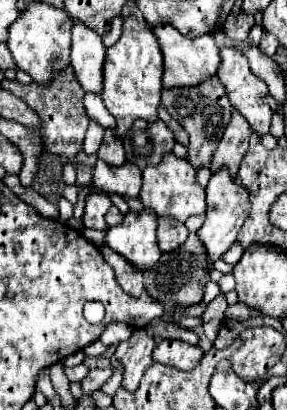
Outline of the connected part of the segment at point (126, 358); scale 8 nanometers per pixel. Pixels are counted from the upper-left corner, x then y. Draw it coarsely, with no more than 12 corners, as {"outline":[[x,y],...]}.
{"outline":[[134,330],[116,346],[124,364],[122,386],[134,392],[154,362],[156,342],[146,330]]}

